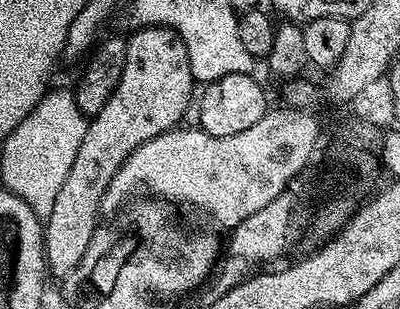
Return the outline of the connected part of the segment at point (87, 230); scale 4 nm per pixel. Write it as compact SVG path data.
M144 26L141 30L133 31L126 38L126 59L120 84L116 84L116 92L110 97L108 104L104 104L104 108L100 108L100 112L87 121L84 141L80 143L72 169L68 171L68 177L65 178L64 185L60 187L60 193L56 196L52 216L44 220L42 247L46 253L49 273L53 277L55 274L55 279L68 277L76 268L76 264L80 264L94 231L100 225L98 214L100 215L102 210L102 198L106 194L112 176L116 176L124 160L128 160L128 156L136 152L140 144L175 129L181 123L178 121L185 116L186 109L189 106L191 109L195 94L196 83L188 60L188 48L184 48L184 40L175 30L171 30L168 26Z

